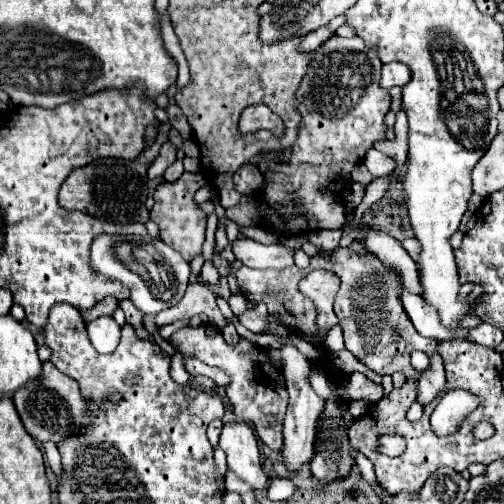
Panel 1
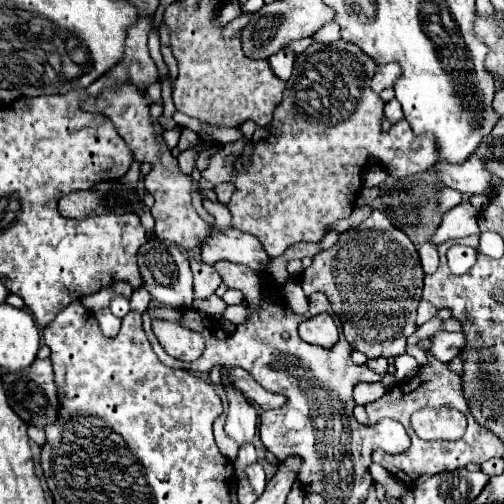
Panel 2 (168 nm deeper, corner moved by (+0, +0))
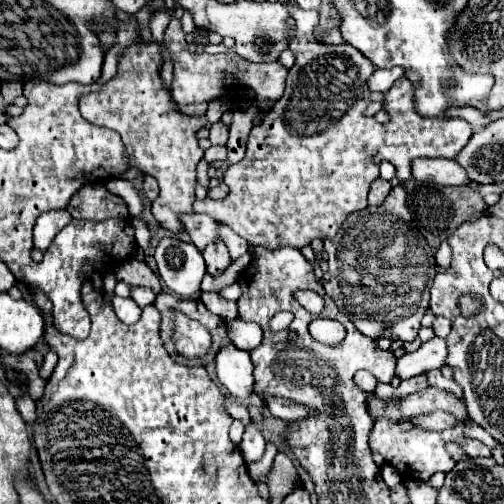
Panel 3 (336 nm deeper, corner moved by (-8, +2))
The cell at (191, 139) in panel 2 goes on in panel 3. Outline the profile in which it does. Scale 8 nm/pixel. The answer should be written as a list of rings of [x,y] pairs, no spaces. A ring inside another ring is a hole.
[[[222,122],[212,124],[212,126],[210,126],[208,140],[210,140],[212,144],[226,144],[226,140],[228,140],[228,126],[224,126]]]

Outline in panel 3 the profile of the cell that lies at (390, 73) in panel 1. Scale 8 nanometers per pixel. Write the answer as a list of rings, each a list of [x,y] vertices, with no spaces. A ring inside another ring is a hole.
[[[394,66],[388,70],[376,70],[368,78],[368,88],[378,90],[378,92],[388,92],[392,88],[392,84],[402,76],[404,76],[404,68],[400,68],[400,66]]]

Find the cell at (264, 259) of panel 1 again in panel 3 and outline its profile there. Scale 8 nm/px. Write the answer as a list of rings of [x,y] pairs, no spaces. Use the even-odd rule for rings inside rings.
[[[192,214],[192,216],[182,216],[180,218],[188,236],[192,238],[192,244],[198,250],[204,250],[208,244],[218,240],[218,228],[222,226],[218,220],[212,220],[206,214]]]

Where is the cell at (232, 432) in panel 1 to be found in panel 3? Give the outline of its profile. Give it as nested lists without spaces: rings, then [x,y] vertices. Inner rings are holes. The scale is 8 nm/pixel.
[[[234,344],[222,348],[216,356],[218,380],[238,402],[246,400],[252,394],[252,386],[254,386],[252,368],[254,366],[250,362],[250,354],[238,350]]]

